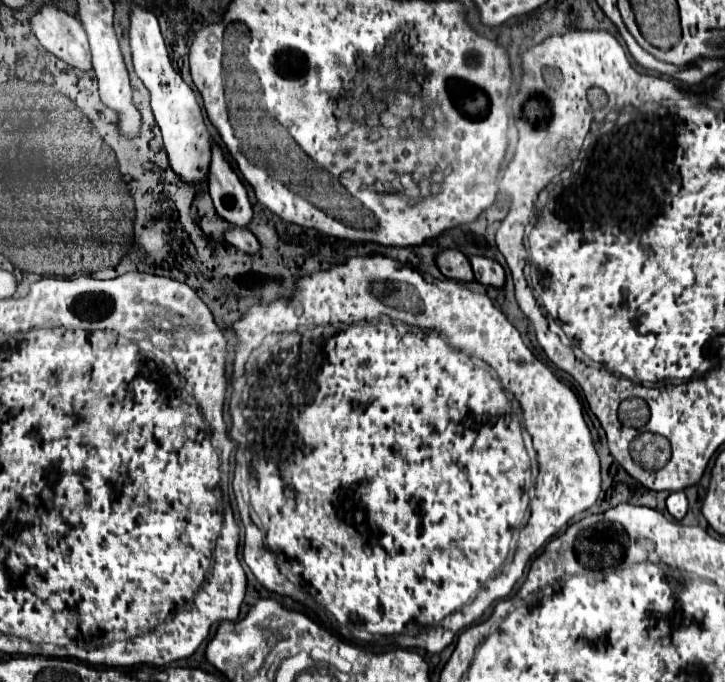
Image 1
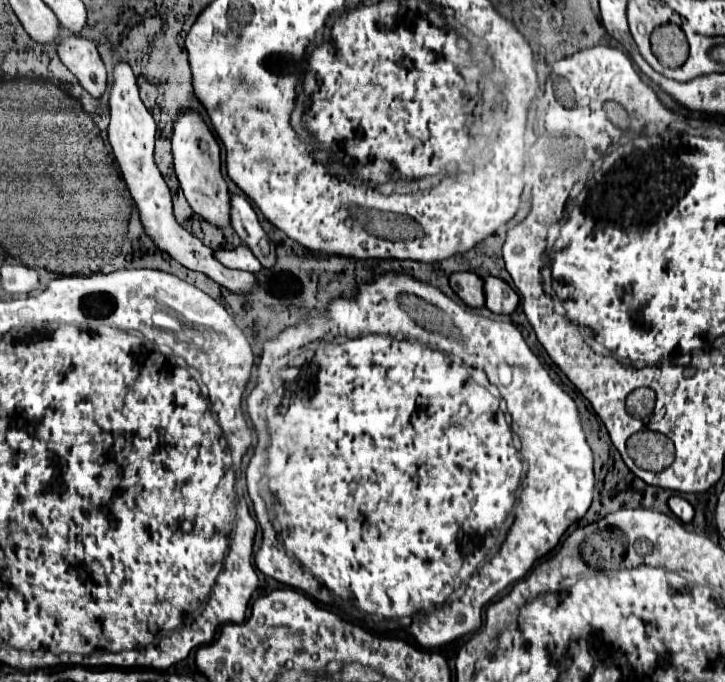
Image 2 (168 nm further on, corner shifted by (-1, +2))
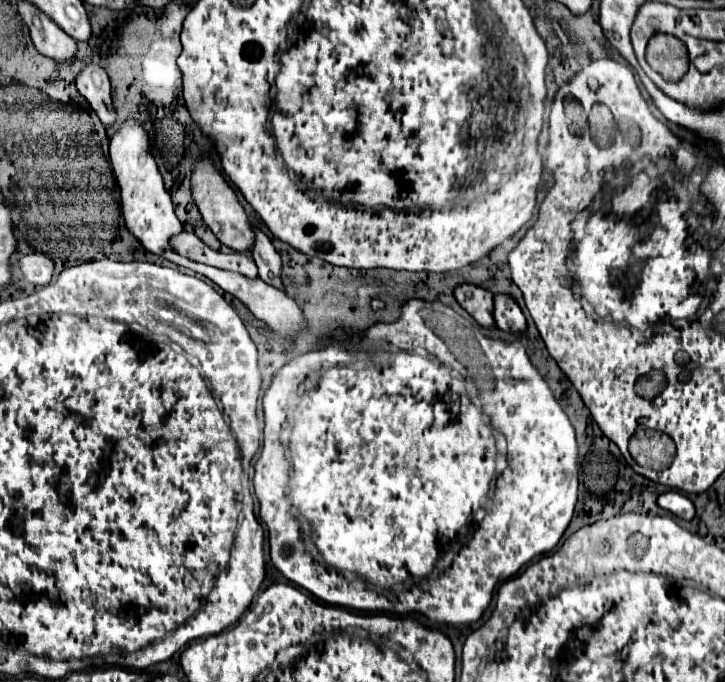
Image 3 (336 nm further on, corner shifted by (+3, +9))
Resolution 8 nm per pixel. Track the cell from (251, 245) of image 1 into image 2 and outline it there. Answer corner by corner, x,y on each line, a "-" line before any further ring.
241,243
239,247
235,247
231,251
225,251
225,249
217,251
217,259
223,265
229,265
231,269
243,269
243,271
251,271
251,273
261,269
259,259
253,255
253,251
245,243

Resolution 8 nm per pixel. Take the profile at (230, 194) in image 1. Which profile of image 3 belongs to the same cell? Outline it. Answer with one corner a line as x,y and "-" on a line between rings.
255,228
255,236
257,240
251,250
251,256
259,268
259,278
271,286
277,286
279,290
285,290
281,282
281,256
277,254
271,240
261,230

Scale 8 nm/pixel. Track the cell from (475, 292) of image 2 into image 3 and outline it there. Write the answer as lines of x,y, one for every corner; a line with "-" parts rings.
461,284
455,290
457,302
475,318
475,322
483,328
495,328
493,320
493,294
479,286

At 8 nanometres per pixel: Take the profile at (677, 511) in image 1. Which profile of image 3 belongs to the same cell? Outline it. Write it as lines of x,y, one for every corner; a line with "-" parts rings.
669,490
669,492
661,494
659,500
657,500
657,504
659,504
663,510
671,512
673,516
677,516
677,518
681,518
681,520
693,520
693,516
695,516
695,506
693,506
693,502
691,502
685,494
681,494
681,492
677,492
677,490

